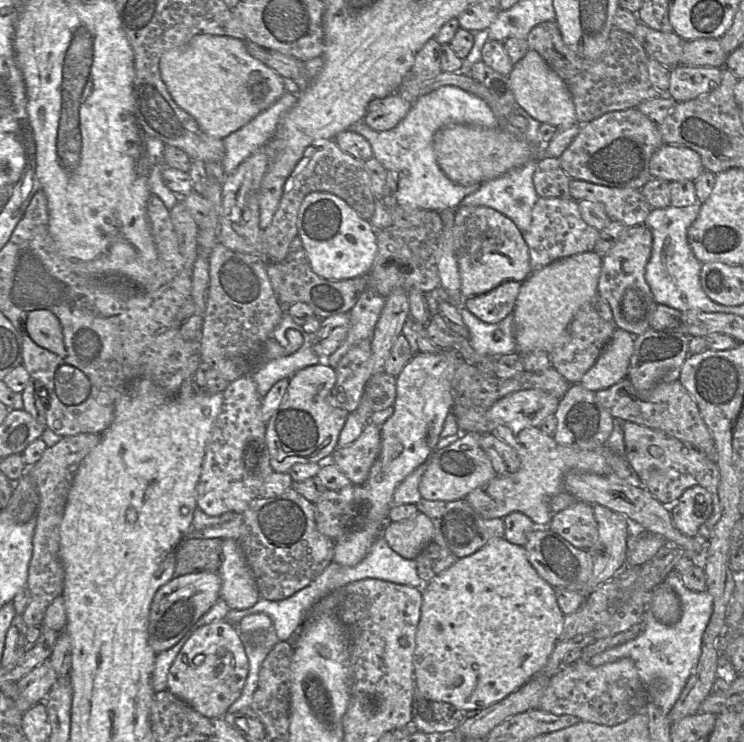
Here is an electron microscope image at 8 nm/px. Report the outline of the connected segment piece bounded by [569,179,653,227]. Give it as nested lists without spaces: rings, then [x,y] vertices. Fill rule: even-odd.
[[[571,179],[569,192],[575,201],[591,200],[603,204],[607,215],[626,227],[645,224],[653,210],[640,189],[605,187]]]

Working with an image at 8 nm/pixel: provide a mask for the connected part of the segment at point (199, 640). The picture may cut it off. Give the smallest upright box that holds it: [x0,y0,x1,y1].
[167,619,248,718]

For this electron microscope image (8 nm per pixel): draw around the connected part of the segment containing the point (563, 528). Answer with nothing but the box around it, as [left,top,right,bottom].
[549,501,598,550]

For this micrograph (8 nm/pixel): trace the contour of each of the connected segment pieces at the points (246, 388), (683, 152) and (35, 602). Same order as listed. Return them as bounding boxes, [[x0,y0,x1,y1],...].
[[196,376,273,516],[649,143,705,182],[22,433,101,628]]

